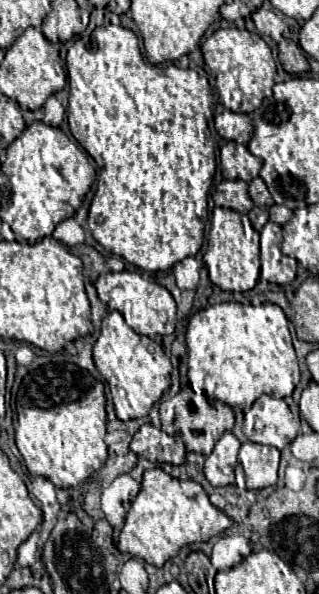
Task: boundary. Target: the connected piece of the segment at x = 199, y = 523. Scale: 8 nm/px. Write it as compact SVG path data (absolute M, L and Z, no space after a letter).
M150 469L144 473L140 493L132 501L132 507L126 515L118 549L122 553L136 555L150 565L162 567L184 545L208 541L226 531L230 525L232 521L208 501L206 491L196 481L178 481L162 469Z

